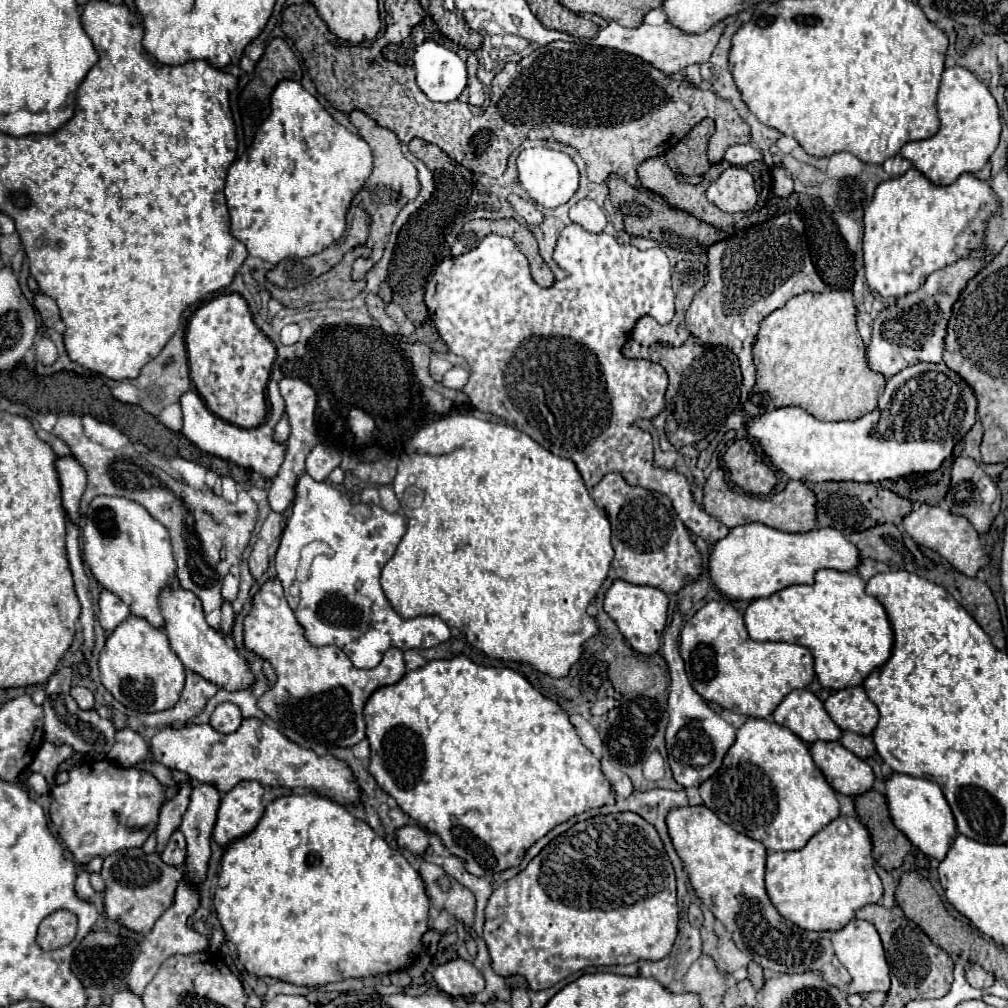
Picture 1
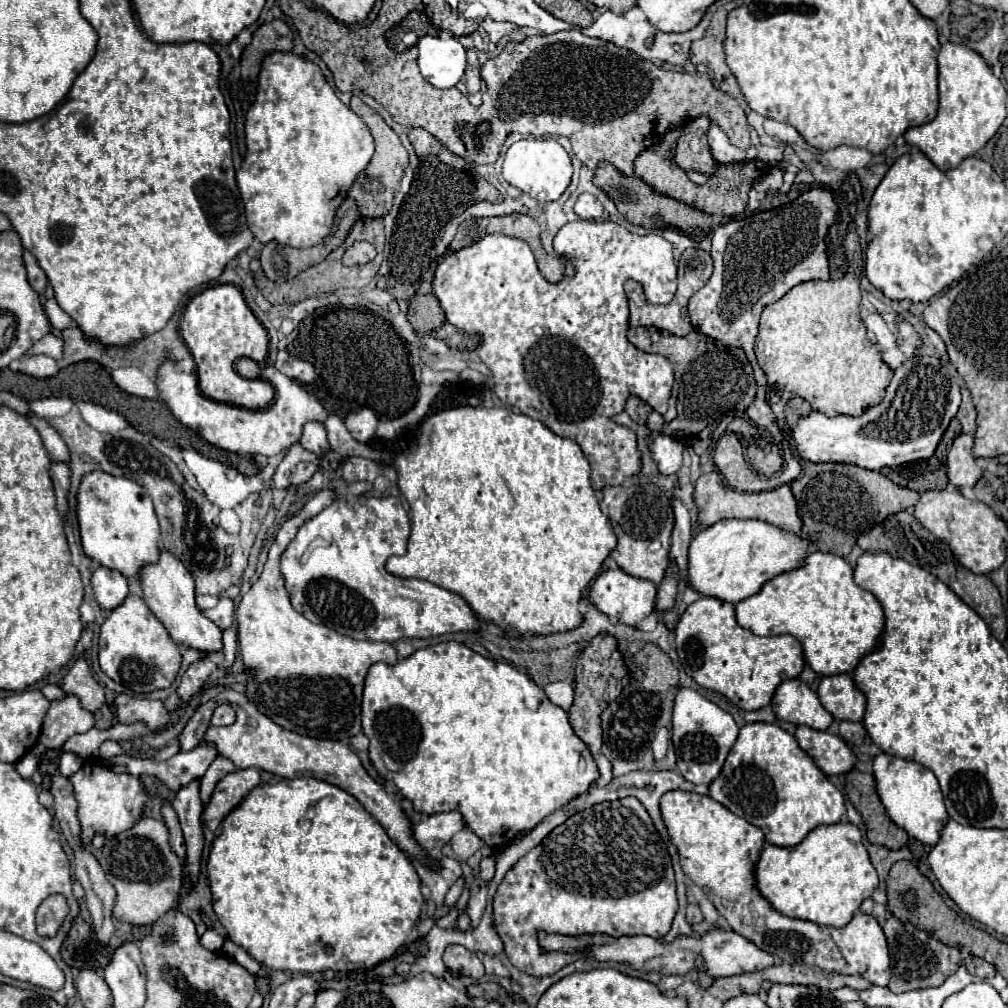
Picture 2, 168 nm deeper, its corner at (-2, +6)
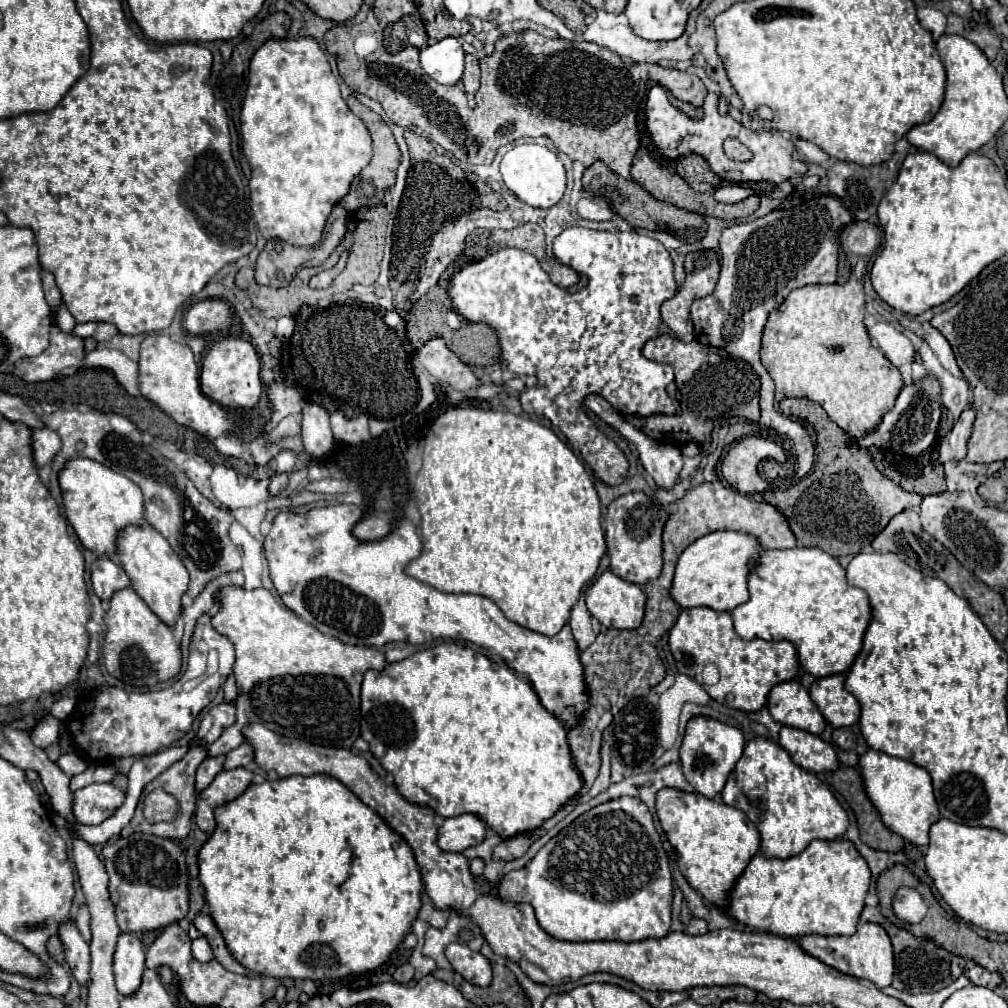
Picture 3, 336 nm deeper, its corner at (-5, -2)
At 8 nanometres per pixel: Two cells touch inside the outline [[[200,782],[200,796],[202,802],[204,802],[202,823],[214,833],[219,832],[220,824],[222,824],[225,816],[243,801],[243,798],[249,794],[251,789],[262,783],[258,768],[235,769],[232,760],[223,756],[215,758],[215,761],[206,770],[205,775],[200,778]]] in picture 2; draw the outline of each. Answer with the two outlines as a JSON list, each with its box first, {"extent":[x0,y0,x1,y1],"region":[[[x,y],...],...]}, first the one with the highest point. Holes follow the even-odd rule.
[{"extent":[200,756,235,802],"region":[[[223,756],[215,758],[215,761],[206,770],[205,775],[200,778],[200,796],[202,802],[208,802],[217,782],[233,770],[235,770],[235,765],[233,765],[232,760],[228,760]]]},{"extent":[202,768,260,832],"region":[[[258,768],[235,769],[217,782],[208,802],[204,803],[202,823],[209,830],[219,832],[220,824],[225,816],[236,808],[237,804],[249,794],[260,780]]]}]

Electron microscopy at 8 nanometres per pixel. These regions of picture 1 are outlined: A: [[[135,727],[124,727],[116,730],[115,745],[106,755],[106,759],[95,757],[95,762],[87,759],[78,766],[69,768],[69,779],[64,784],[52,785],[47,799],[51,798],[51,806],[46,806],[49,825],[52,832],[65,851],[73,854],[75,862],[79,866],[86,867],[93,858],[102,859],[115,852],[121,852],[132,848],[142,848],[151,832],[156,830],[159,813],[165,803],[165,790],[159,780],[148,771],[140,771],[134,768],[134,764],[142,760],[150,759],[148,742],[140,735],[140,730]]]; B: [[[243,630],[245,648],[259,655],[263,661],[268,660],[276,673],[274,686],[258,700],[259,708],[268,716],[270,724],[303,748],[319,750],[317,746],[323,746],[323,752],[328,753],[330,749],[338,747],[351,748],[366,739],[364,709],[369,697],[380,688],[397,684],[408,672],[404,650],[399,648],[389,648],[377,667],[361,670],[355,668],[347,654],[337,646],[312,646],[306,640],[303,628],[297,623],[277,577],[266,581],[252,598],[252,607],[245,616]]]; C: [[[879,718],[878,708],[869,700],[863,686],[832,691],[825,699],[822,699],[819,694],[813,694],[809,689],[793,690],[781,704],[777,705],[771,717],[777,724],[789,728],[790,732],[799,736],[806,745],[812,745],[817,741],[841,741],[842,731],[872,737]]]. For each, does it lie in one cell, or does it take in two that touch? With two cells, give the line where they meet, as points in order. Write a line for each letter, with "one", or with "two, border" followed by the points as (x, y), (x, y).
A: two, border (106, 759), (110, 759), (122, 767), (133, 767)
B: one
C: two, border (823, 699), (825, 711), (842, 730)

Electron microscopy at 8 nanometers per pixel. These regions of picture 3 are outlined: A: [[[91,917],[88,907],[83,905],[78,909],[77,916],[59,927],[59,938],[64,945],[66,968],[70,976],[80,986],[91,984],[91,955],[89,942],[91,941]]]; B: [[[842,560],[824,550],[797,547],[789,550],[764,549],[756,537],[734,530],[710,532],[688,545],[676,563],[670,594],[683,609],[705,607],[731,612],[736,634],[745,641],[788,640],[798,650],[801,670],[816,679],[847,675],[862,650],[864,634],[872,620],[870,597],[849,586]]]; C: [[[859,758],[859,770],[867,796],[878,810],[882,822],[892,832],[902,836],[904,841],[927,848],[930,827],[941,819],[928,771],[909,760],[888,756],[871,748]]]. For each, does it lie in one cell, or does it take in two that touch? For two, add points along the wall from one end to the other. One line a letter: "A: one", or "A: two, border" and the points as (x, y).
A: two, border (73, 919), (79, 934), (88, 943)
B: two, border (764, 549), (747, 578), (749, 597), (731, 612)
C: one

